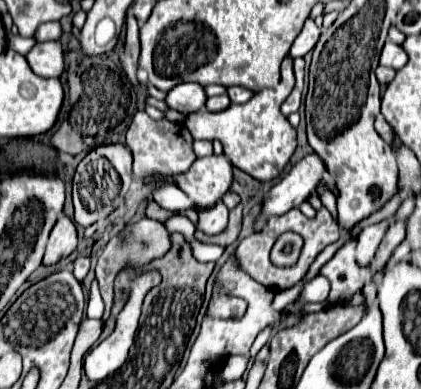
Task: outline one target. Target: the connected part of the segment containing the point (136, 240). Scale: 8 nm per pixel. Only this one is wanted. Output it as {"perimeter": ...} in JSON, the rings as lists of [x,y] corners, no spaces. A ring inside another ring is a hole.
{"perimeter":[[[144,217],[136,223],[128,223],[116,237],[112,237],[108,241],[108,245],[104,247],[104,251],[100,253],[98,263],[96,263],[96,279],[100,283],[100,293],[102,293],[102,299],[106,303],[104,315],[110,315],[110,309],[112,309],[112,303],[114,303],[114,277],[118,275],[118,271],[124,265],[140,267],[140,263],[142,263],[142,267],[144,267],[152,259],[162,257],[168,249],[170,249],[170,233],[166,231],[166,227],[160,221],[154,221],[154,219],[148,219],[148,217]]]}

